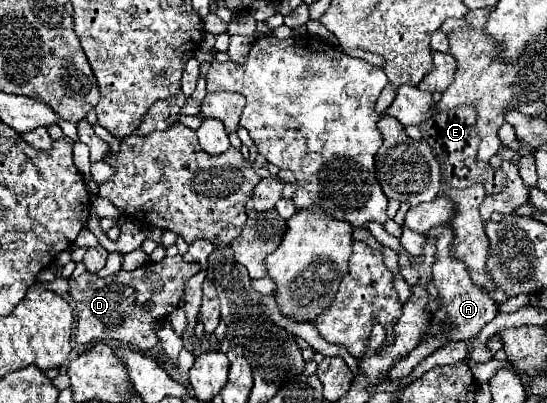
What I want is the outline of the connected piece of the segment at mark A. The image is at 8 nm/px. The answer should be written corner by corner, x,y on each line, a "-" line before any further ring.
440,225
436,229
430,229
426,233
426,237
434,237
436,241
436,261
432,265
432,277
434,277
434,285
440,291
440,309
436,311
436,321
442,323
452,323
454,329
450,331
440,331
438,325
432,325
432,335
444,333
448,339
452,341
466,341
476,337
476,333
480,333
480,329
490,323
496,313
498,313
498,303
488,295
486,289
480,289
478,285
474,285
474,281
470,279
470,271
466,269
466,265
462,261
458,261
456,257
450,255
450,245
452,245
452,229
448,225

